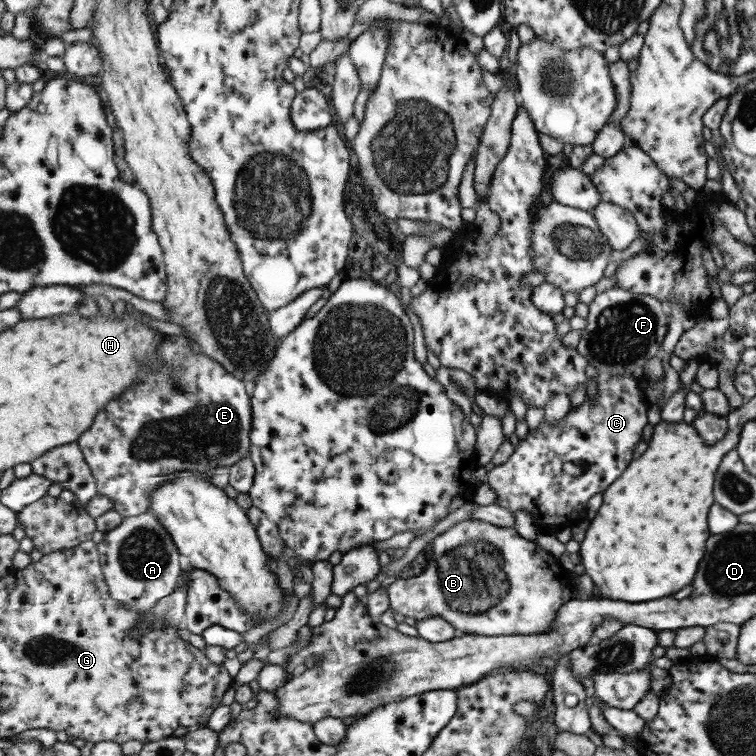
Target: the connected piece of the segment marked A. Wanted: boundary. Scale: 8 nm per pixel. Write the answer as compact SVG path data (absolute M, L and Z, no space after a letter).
M151 512L124 518L117 528L104 534L98 549L110 596L140 611L151 611L162 598L175 592L185 571L172 534Z

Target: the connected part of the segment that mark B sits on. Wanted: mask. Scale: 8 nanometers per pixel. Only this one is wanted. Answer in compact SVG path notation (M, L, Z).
M467 519L467 522L462 522L461 524L453 525L451 530L447 530L445 534L437 536L435 538L435 554L445 554L442 557L432 558L428 567L423 571L423 574L419 578L409 578L409 580L396 580L393 582L387 590L389 590L389 596L391 596L391 608L397 612L397 614L402 614L403 616L409 616L415 620L425 620L432 616L445 617L447 622L453 623L455 628L458 628L460 634L480 634L485 636L501 636L501 635L516 635L516 634L545 634L550 631L550 626L555 620L557 613L559 612L561 606L571 599L577 598L576 595L576 580L577 578L573 576L572 570L567 570L563 566L563 562L559 560L559 557L553 556L551 552L543 550L537 541L527 540L522 538L517 534L517 530L514 527L502 527L491 522L485 522L484 520L471 520Z

